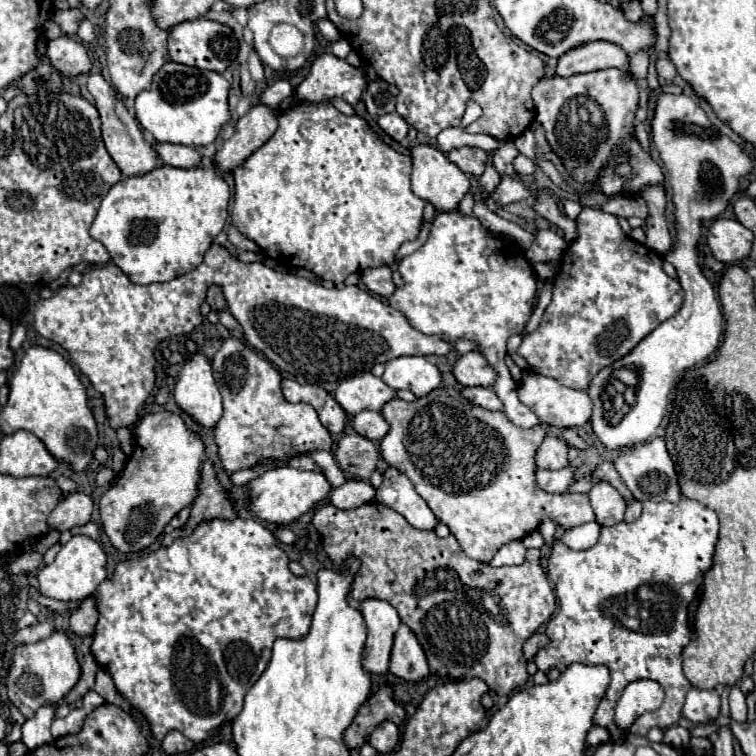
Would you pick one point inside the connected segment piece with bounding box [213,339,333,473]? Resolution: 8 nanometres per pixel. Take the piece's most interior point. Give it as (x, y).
(258, 425)

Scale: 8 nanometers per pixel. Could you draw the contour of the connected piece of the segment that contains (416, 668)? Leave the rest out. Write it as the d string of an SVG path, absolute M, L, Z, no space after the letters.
M401 625L395 633L395 643L391 651L389 671L409 683L417 683L429 675L429 665L421 645L407 625Z

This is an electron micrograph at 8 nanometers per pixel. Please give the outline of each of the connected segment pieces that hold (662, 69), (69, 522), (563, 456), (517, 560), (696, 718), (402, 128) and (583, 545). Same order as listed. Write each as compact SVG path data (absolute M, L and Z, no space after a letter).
M661 57L659 61L657 61L657 73L659 73L659 77L661 79L665 79L665 81L673 81L673 77L677 75L677 71L675 71L675 65L667 59L667 57Z
M69 493L49 515L49 531L69 531L77 525L85 525L91 519L93 501L85 493Z
M547 437L537 449L537 467L541 469L567 467L567 443L557 437Z
M509 541L491 559L491 565L505 567L505 565L521 565L523 561L525 561L525 545L521 541Z
M691 689L685 697L681 719L697 723L709 723L719 717L719 695L713 691L699 691Z
M389 113L389 115L381 115L379 119L377 119L377 123L379 123L379 127L389 135L389 137L393 137L395 141L403 141L405 137L407 137L407 131L409 131L409 125L397 115L397 113Z
M595 521L565 529L561 535L561 543L565 543L569 549L575 549L575 551L593 547L597 543L597 539L599 539L599 525Z

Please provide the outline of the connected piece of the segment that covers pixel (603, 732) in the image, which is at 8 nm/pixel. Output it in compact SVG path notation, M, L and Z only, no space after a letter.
M591 727L589 729L589 733L587 733L587 747L597 747L597 745L601 745L601 743L607 743L609 741L609 733L607 733L607 729L603 729L603 727Z

